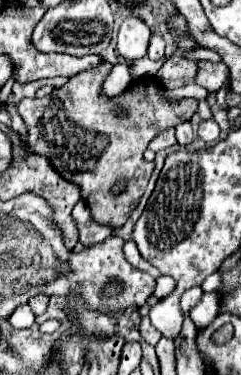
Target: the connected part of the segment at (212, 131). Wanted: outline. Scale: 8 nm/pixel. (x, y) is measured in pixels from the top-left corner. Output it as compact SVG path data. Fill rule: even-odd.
M213 118L201 120L201 124L199 124L199 138L203 142L213 142L213 140L219 138L219 126L217 126L217 122Z

